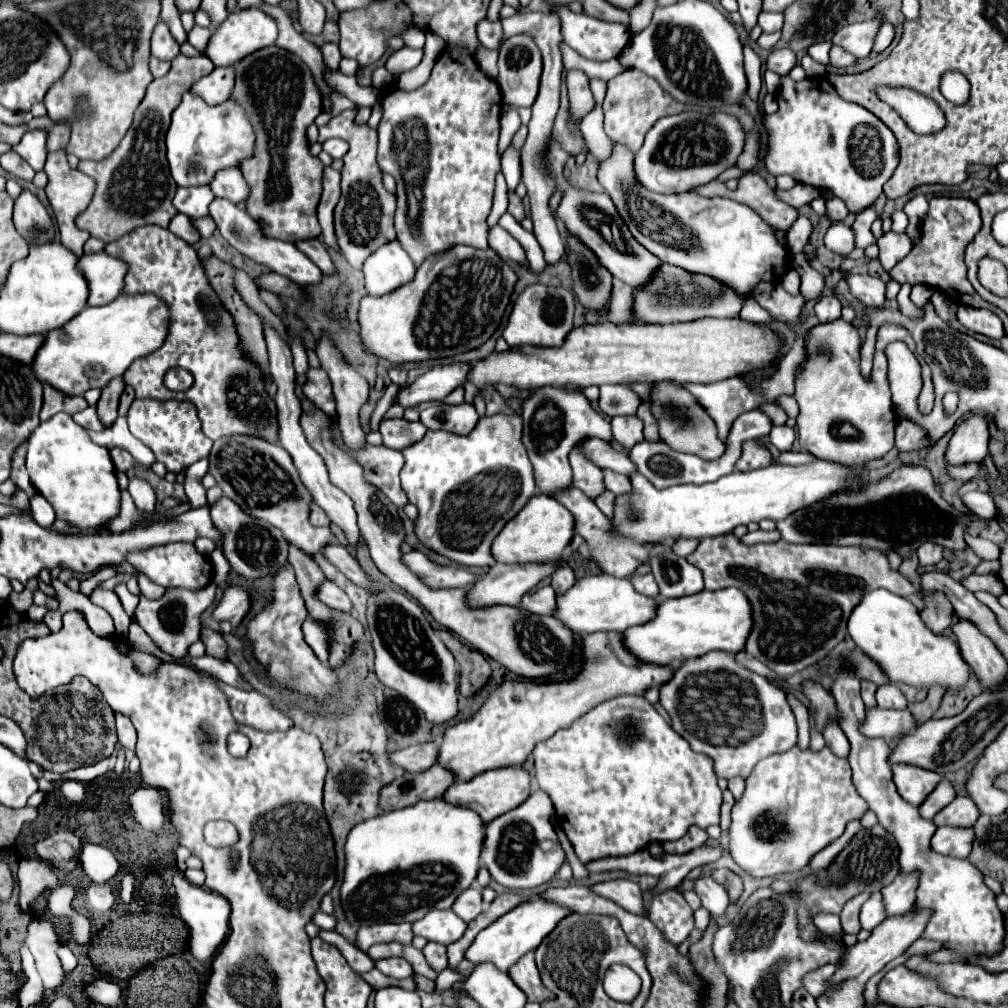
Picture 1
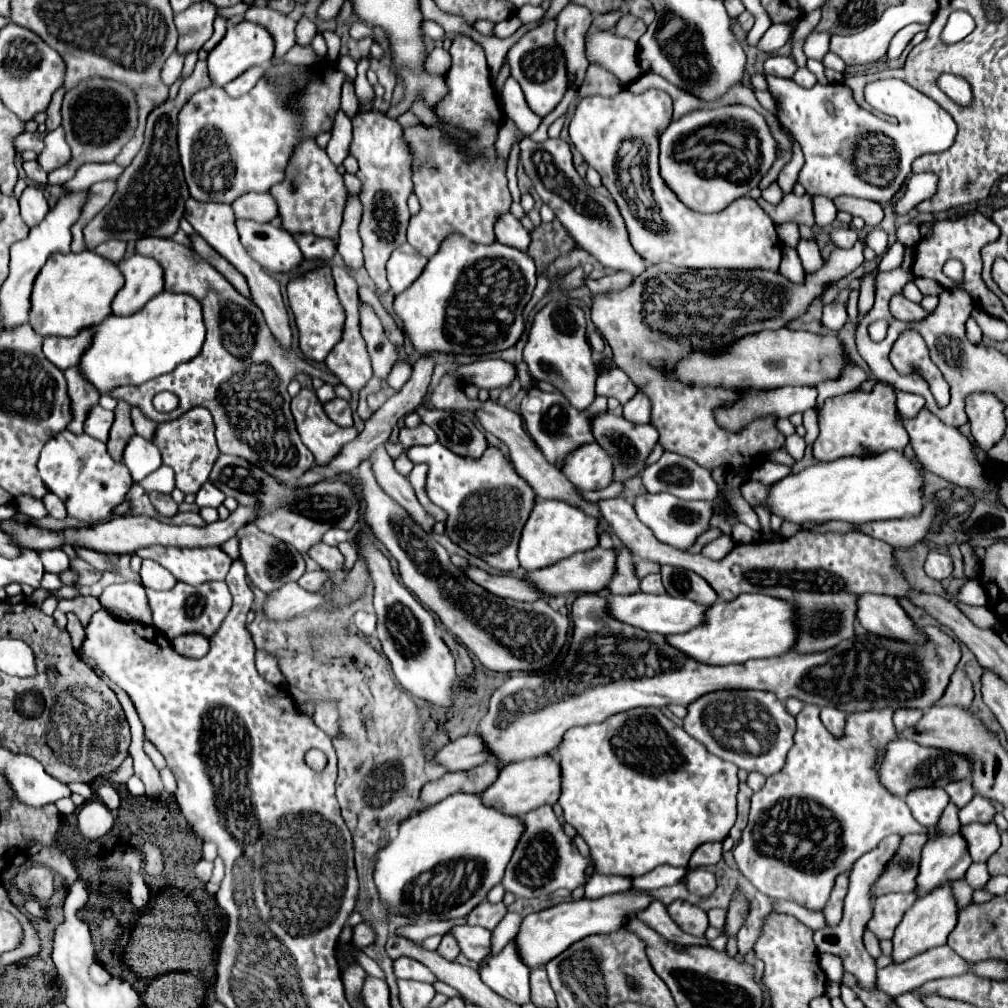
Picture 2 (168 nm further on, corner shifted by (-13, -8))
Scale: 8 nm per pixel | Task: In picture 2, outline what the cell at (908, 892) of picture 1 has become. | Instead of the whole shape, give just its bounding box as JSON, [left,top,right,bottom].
[915,832,971,898]

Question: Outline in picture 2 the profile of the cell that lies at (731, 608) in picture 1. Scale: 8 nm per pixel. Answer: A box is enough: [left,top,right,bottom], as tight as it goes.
[665,594,793,664]

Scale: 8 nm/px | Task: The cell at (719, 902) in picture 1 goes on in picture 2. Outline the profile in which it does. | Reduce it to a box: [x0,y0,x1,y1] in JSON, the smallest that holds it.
[687,868,717,898]

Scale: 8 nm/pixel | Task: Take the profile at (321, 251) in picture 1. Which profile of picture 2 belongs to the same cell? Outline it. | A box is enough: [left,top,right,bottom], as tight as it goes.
[295,234,335,262]

